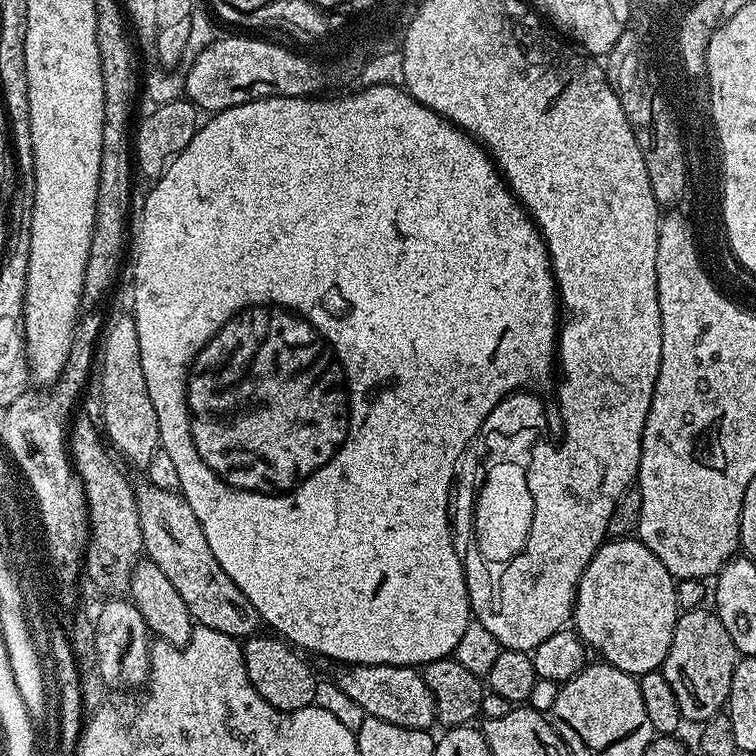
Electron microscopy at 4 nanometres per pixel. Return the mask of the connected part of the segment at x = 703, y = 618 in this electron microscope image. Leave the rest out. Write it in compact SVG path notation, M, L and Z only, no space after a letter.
M701 606L677 615L674 638L662 665L666 682L670 682L674 698L678 698L678 710L685 721L708 721L727 705L730 678L738 659L734 642L730 642L730 634L726 634L726 626L722 626L715 611L706 609Z

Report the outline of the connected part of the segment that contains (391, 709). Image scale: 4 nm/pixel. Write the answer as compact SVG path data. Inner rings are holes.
M350 664L335 665L334 681L337 688L354 700L367 716L391 722L407 729L427 731L435 725L436 707L430 688L423 675L411 665L403 664Z

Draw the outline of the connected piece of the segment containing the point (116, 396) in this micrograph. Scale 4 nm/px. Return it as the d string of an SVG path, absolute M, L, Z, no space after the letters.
M124 314L103 329L98 361L105 367L104 416L107 417L109 428L107 439L111 447L117 453L120 451L130 463L147 466L150 458L154 458L160 449L158 414L154 414L154 402L150 402L150 390L146 390L142 354L138 350L138 330L131 315Z

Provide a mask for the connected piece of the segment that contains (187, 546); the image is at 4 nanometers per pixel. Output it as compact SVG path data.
M145 483L143 487L136 488L136 505L144 542L143 555L153 560L158 570L170 578L174 590L182 594L182 602L186 602L193 621L199 627L218 630L237 638L257 635L262 628L258 610L254 610L250 598L238 590L230 574L226 574L218 558L214 558L214 550L210 550L210 542L206 542L202 526L198 518L194 518L194 510L190 510L179 491L162 490L150 483Z

